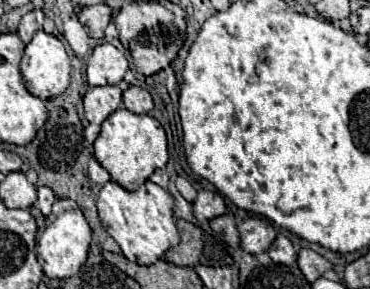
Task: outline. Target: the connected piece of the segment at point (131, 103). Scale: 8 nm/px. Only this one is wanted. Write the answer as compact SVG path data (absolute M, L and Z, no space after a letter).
M128 87L122 94L122 103L132 113L150 113L154 107L152 95L142 87Z

